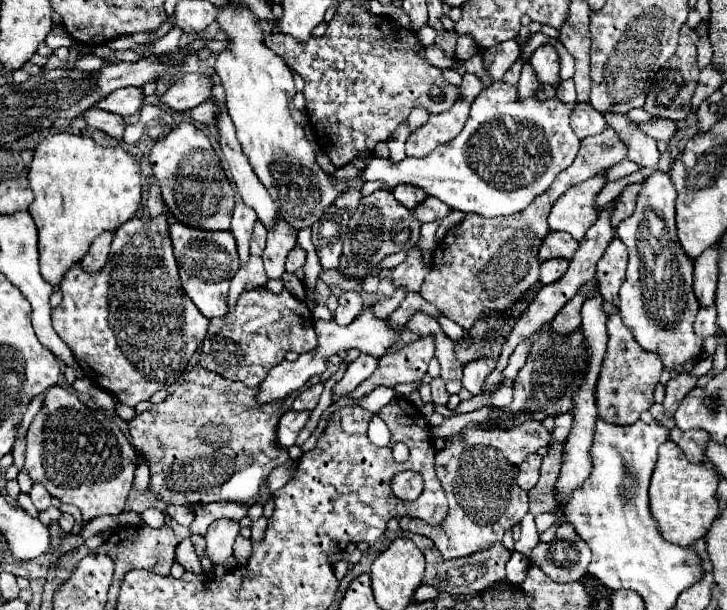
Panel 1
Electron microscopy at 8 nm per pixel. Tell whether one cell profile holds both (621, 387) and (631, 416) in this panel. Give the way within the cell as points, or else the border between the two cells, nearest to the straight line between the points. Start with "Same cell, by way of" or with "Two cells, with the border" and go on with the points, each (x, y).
Same cell, by way of (623, 402)

